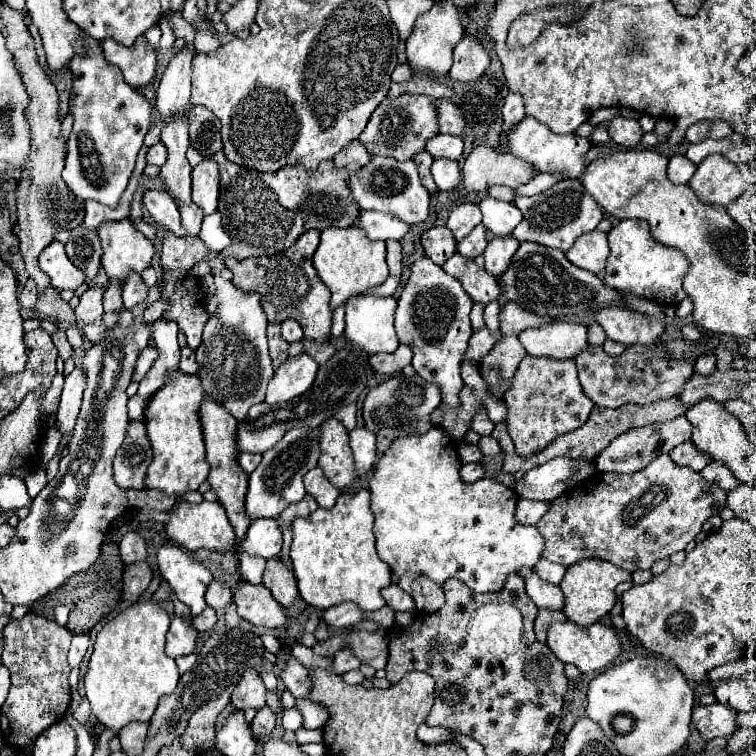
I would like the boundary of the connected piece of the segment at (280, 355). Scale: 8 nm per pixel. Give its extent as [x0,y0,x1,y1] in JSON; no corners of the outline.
[268,324,290,370]

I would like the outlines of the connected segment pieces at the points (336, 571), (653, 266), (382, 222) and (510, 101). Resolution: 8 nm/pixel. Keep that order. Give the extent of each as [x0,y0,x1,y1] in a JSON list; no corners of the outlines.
[[290,488,392,612],[604,220,688,306],[356,212,410,240],[502,92,526,134]]

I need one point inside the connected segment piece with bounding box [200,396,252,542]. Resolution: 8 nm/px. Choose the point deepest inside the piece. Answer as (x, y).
(218, 426)

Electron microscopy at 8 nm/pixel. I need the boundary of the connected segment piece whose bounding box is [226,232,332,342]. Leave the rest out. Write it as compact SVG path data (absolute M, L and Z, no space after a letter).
M304 232L304 236L300 236L300 240L296 240L292 248L276 256L246 260L226 258L226 268L234 274L232 284L236 288L240 288L242 292L260 294L260 304L268 316L268 322L284 322L288 318L296 320L308 340L326 342L332 326L332 310L328 306L330 292L326 284L318 278L316 268L312 266L312 256L318 248L318 240L320 232Z

